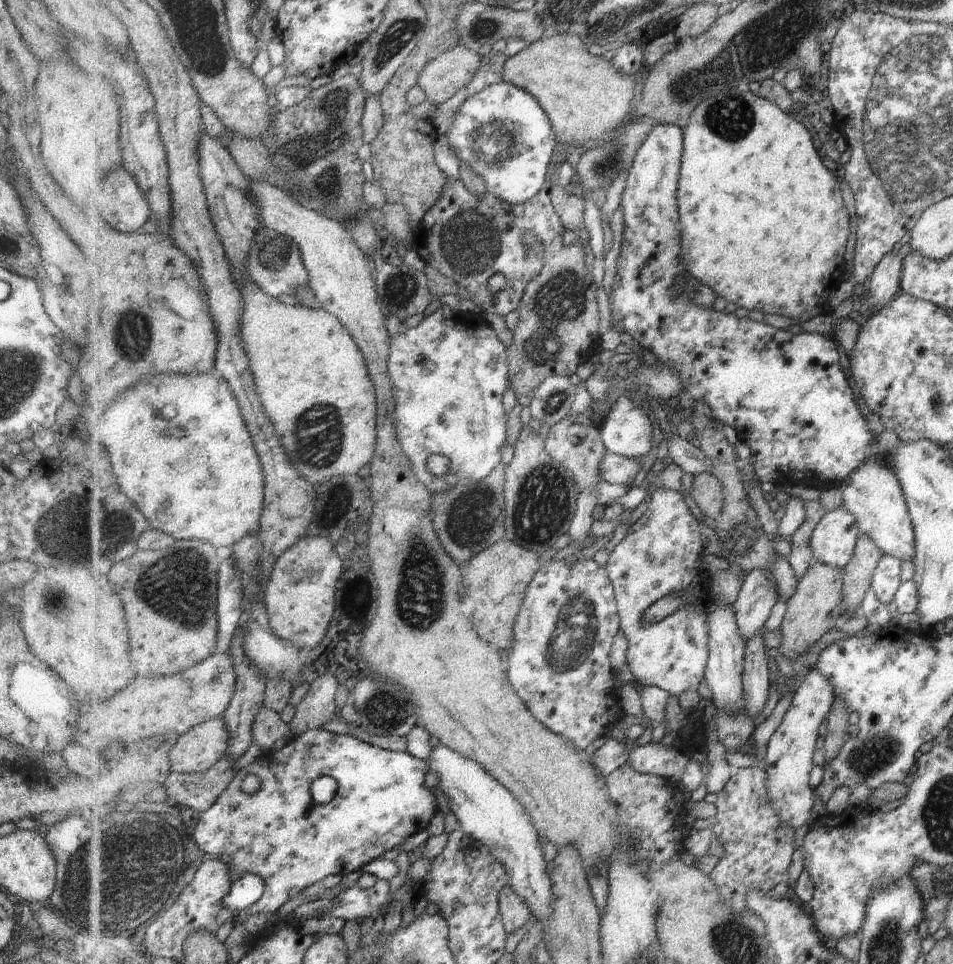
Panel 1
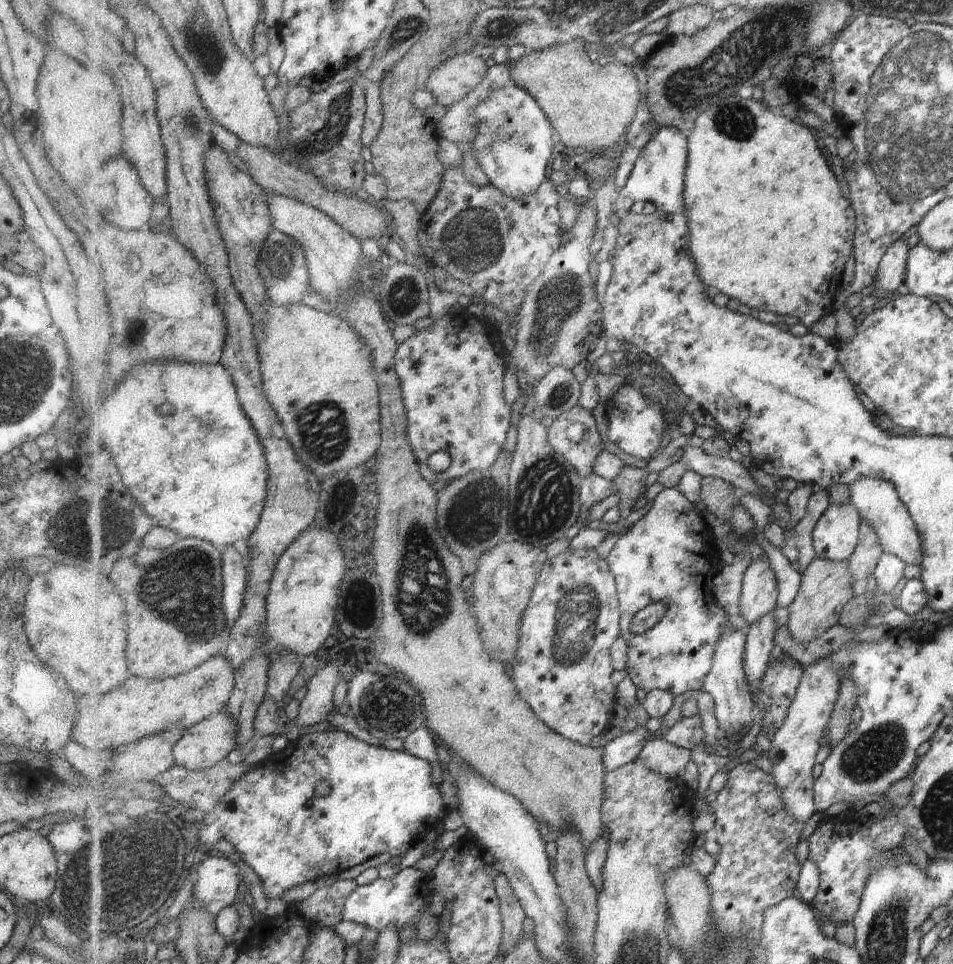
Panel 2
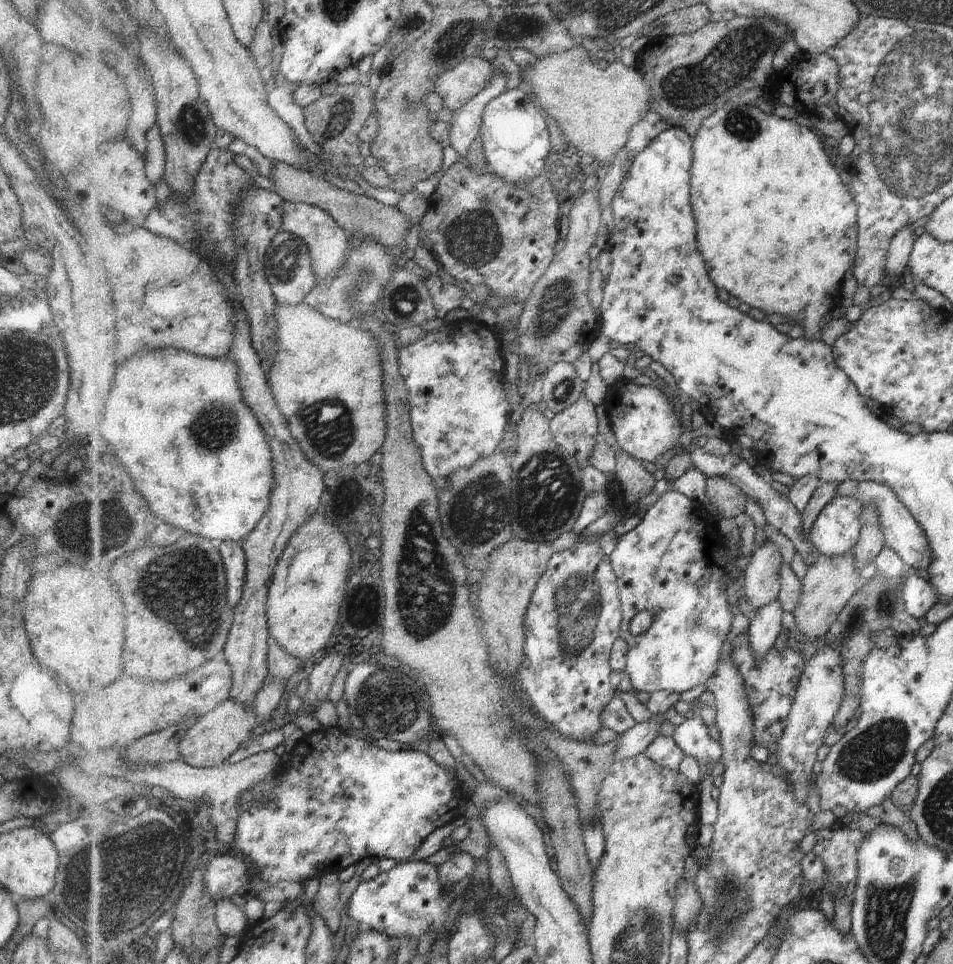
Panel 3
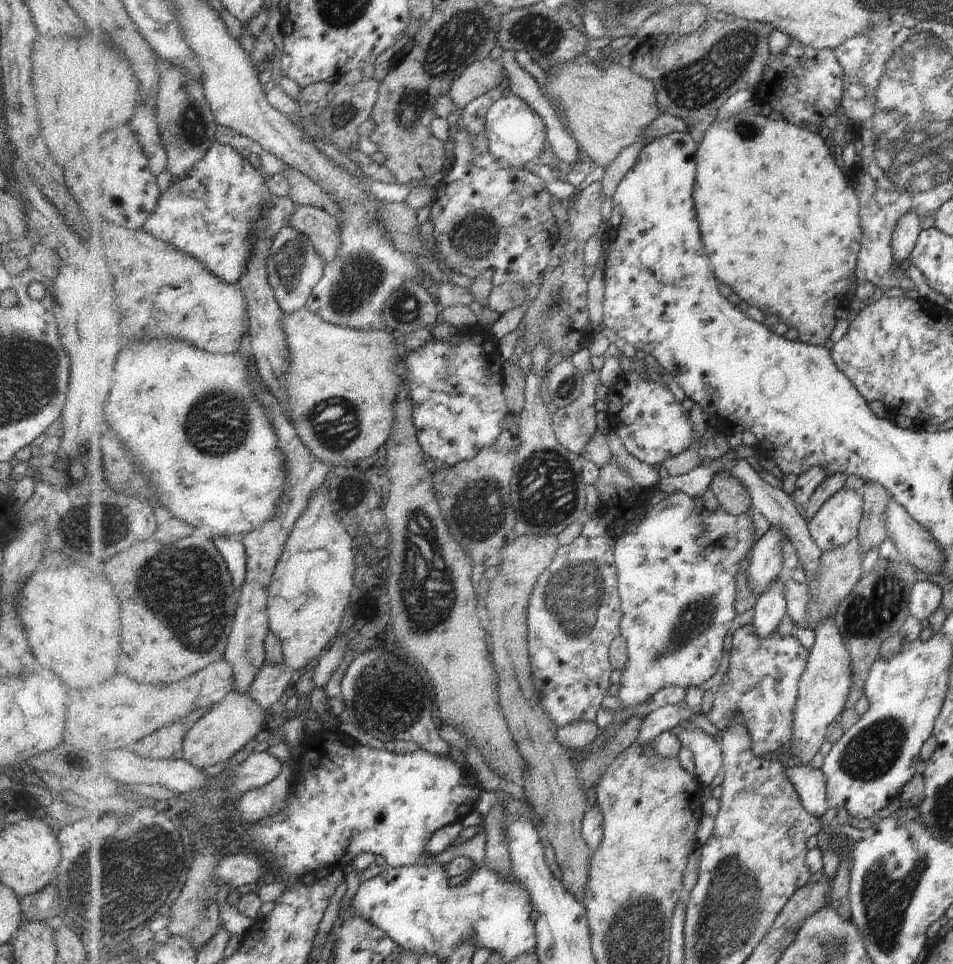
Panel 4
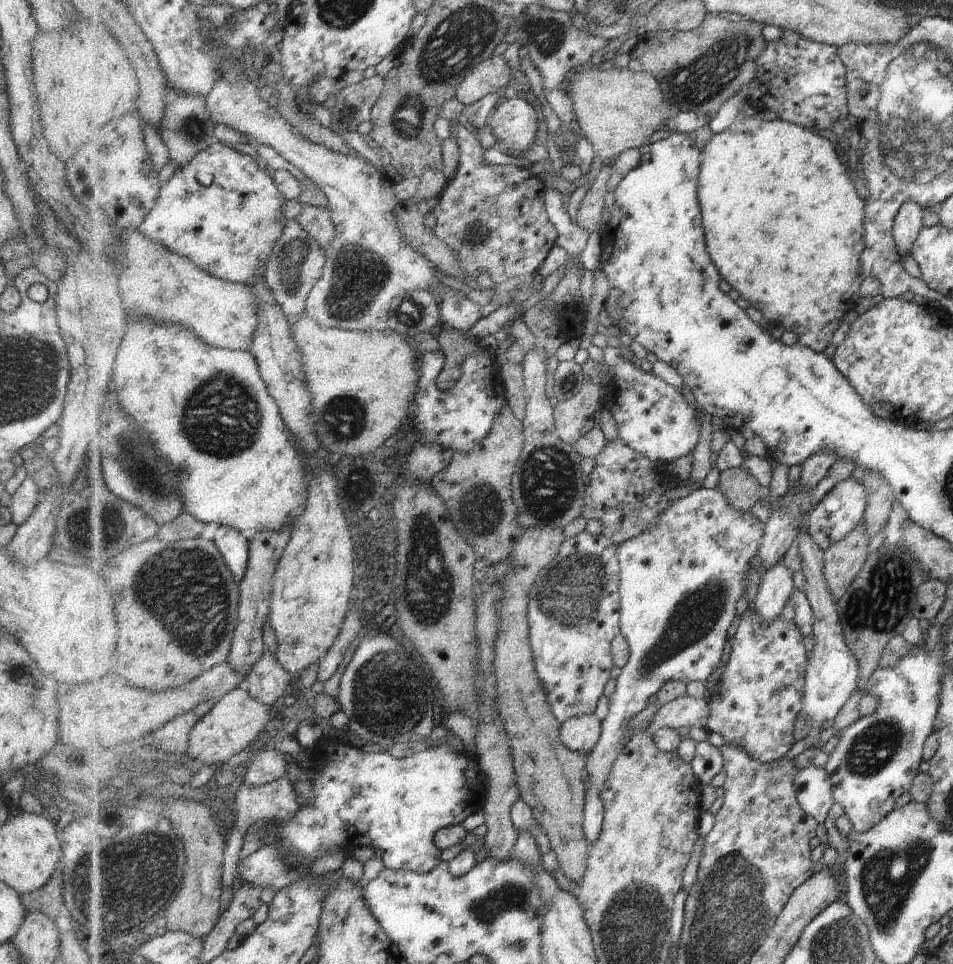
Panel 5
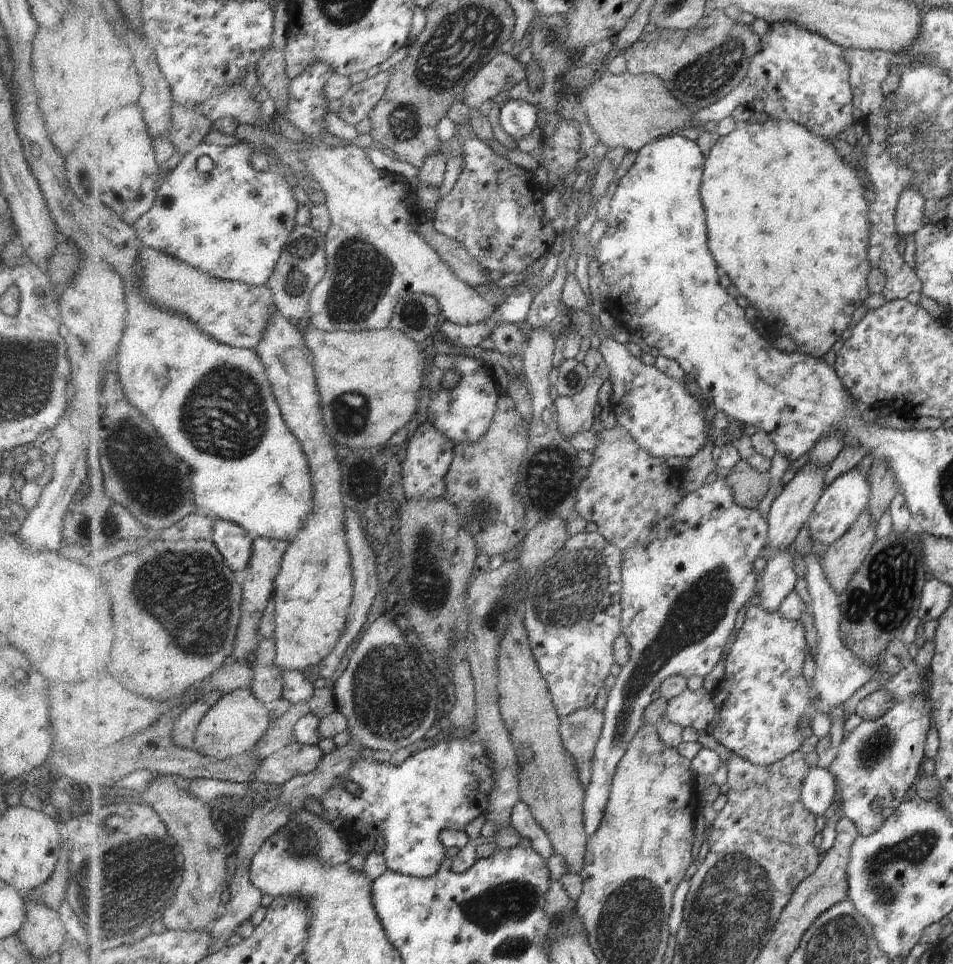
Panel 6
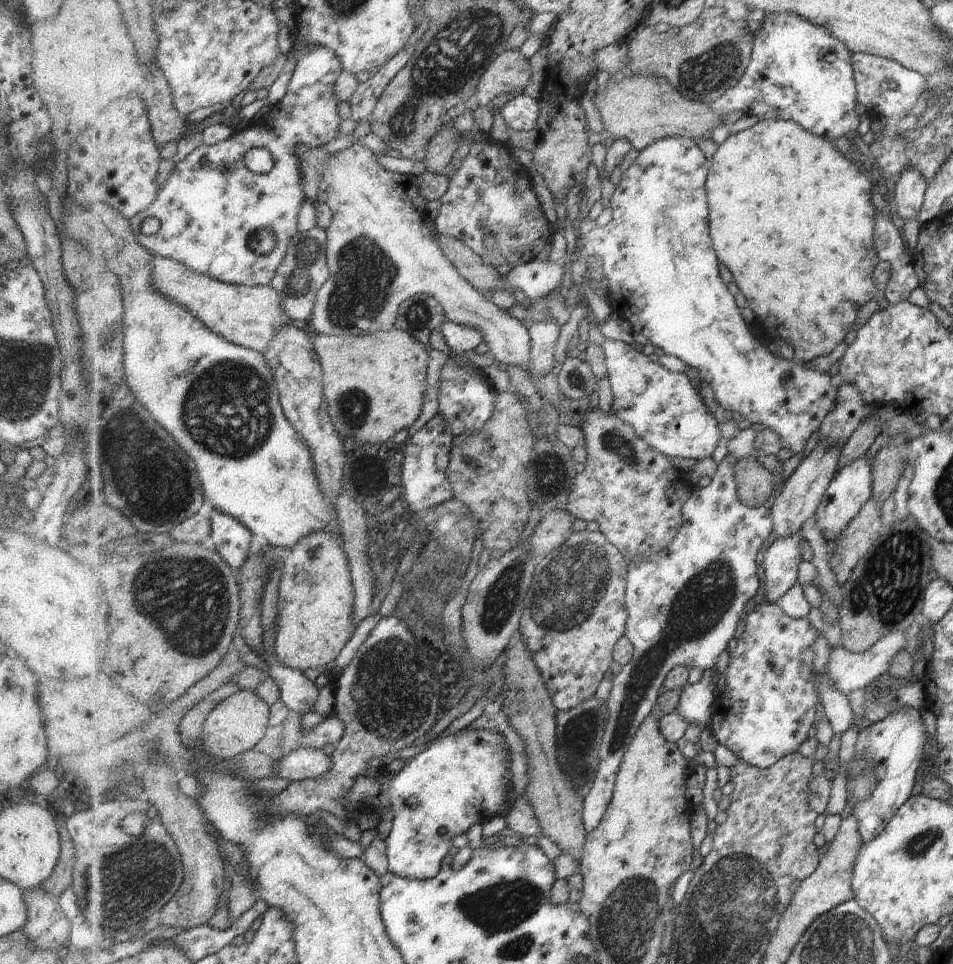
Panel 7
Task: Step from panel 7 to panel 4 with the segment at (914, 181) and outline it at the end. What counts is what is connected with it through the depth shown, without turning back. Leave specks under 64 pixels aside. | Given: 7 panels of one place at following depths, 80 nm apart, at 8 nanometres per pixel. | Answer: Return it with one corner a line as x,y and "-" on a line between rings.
906,212
897,219
892,230
891,250
898,264
906,264
919,231
919,217
914,212

